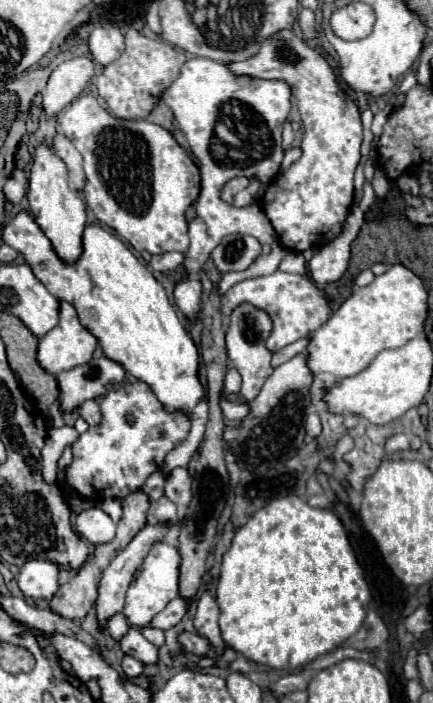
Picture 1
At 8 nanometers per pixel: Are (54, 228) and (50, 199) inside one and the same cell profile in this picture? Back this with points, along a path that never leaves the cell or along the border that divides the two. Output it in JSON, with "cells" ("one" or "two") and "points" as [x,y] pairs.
{"cells":"one","points":[[53,214]]}

